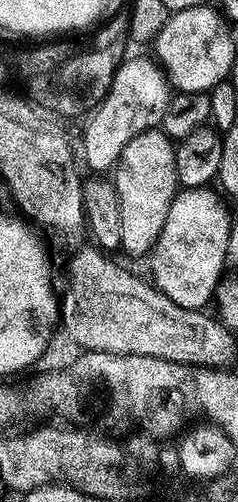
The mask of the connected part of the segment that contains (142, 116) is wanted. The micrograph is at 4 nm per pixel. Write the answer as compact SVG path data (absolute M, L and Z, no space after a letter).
M125 58L114 73L114 81L106 97L91 112L92 120L84 127L85 161L92 167L115 168L130 137L163 124L164 116L170 111L168 91L170 92L170 80L155 58Z

